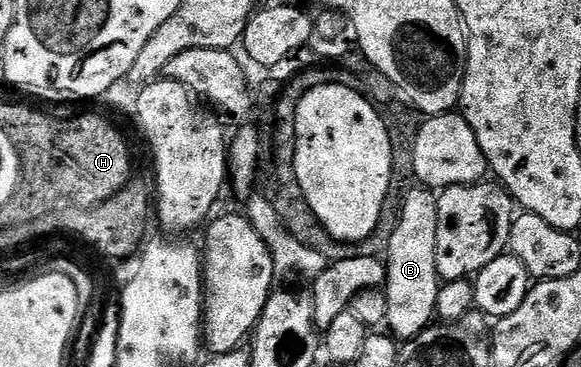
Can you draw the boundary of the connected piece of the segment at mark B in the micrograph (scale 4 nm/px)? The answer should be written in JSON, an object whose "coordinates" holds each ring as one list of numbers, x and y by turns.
{"coordinates":[[414,186,407,194,406,201,401,201,398,225,384,253,384,291,388,298,388,318,385,327,402,342,413,340,436,320,436,298,440,287,436,270,437,209,438,197,431,189]]}

